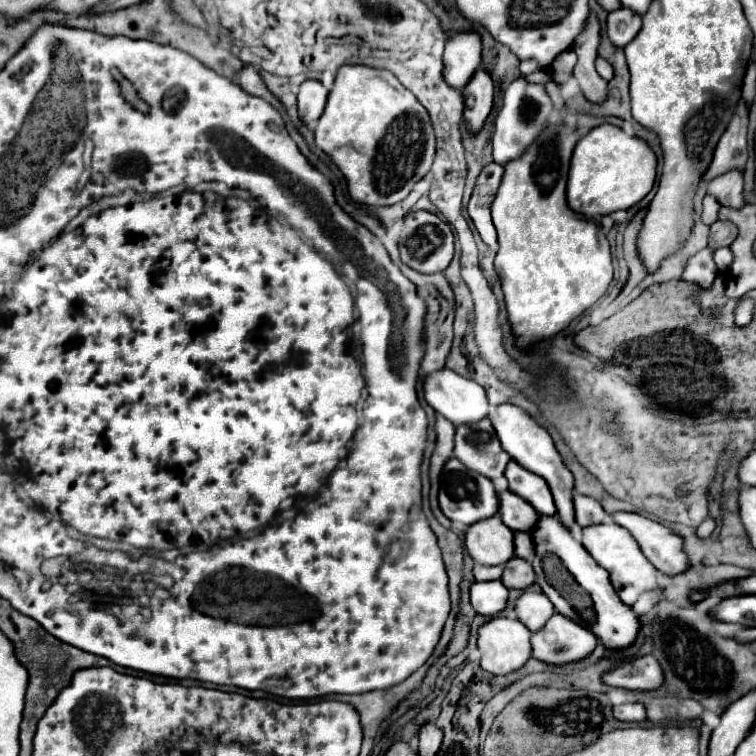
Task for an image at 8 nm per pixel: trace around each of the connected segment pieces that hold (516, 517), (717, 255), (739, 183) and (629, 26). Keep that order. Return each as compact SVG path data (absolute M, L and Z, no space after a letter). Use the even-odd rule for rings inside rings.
M504 490L498 492L500 504L498 504L498 516L502 518L502 522L510 528L510 530L522 530L522 532L530 532L536 524L536 510L522 500L518 494Z
M722 246L715 250L713 255L716 266L720 272L726 272L730 266L732 266L732 260L734 260L734 254L730 250L730 246Z
M728 172L728 174L712 180L706 188L706 194L714 196L722 206L742 208L742 204L744 204L742 186L744 186L742 174L740 172Z
M626 8L608 14L608 38L612 46L626 48L642 28L642 18Z

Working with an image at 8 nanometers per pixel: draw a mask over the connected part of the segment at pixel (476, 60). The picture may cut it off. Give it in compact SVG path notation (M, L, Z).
M454 34L444 50L446 84L462 90L470 82L474 72L480 68L480 52L482 42L478 34Z

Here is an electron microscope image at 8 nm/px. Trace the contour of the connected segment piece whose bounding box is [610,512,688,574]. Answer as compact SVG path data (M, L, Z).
M614 512L610 518L634 536L642 554L660 572L680 574L688 568L688 558L682 552L682 538L672 534L664 524L632 512Z

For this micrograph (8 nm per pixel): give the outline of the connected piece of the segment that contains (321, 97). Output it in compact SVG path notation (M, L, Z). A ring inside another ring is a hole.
M306 80L300 86L298 114L306 126L310 126L314 120L318 120L322 116L326 98L328 98L328 90L318 80Z

